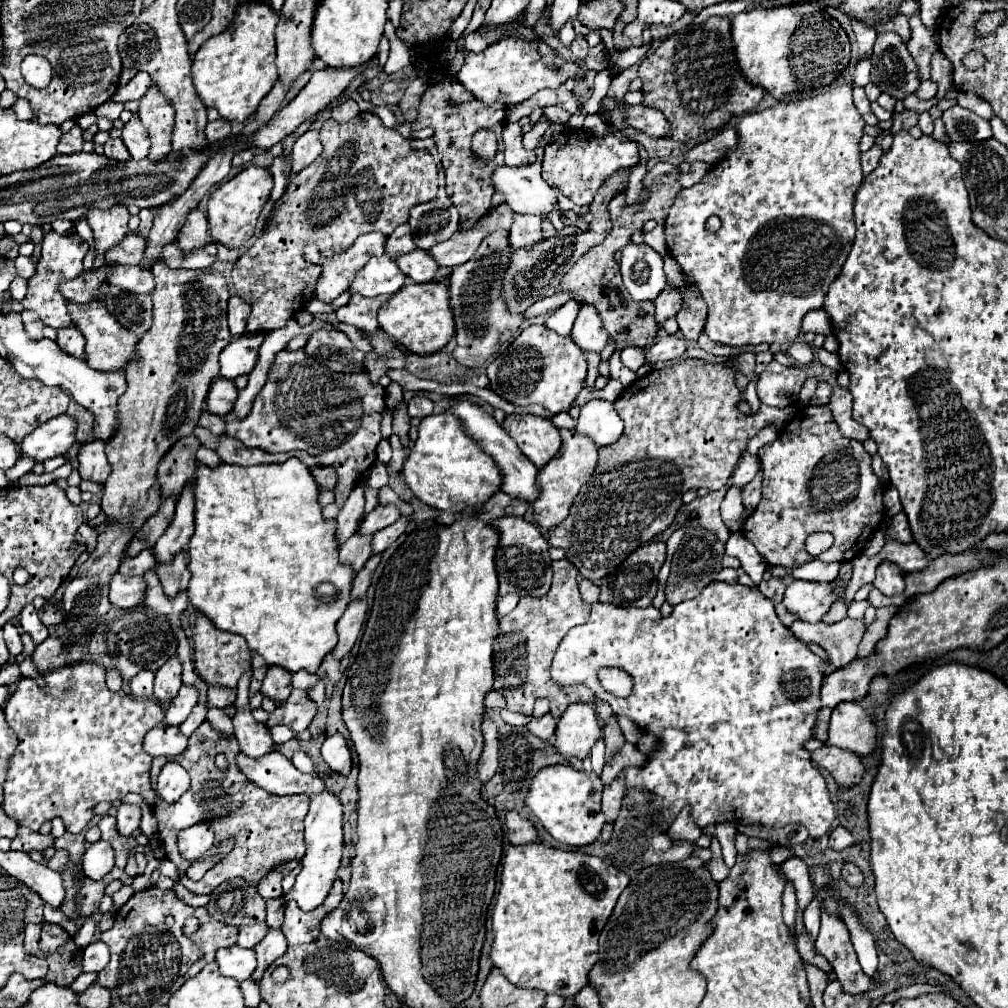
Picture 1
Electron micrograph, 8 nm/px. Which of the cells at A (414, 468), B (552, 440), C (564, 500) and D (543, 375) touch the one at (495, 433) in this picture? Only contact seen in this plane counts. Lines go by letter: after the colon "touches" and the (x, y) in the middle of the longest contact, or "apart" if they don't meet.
A: touches (480, 446)
B: touches (517, 446)
C: touches (539, 485)
D: apart

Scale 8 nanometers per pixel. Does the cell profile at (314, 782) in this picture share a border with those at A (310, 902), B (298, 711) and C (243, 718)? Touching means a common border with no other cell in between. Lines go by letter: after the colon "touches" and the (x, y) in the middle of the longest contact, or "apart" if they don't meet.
A: touches (317, 793)
B: apart
C: touches (255, 757)

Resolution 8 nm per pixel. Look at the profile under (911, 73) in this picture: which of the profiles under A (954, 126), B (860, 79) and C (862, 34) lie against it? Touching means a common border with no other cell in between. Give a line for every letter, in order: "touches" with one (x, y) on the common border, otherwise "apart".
A: apart
B: touches (871, 69)
C: touches (874, 44)

